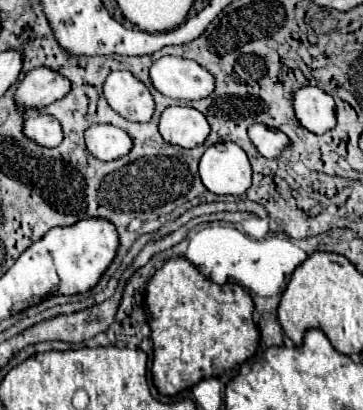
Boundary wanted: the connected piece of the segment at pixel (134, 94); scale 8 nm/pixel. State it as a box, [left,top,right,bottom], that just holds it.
[103,70,155,122]

